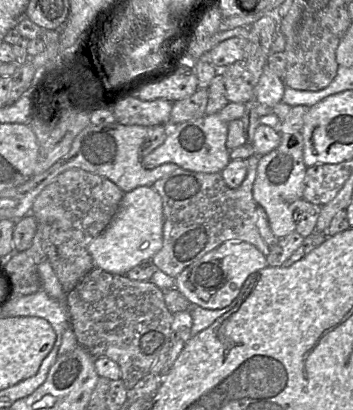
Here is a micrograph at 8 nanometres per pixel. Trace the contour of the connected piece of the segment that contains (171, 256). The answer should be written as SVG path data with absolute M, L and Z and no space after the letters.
M256 154L247 158L247 173L243 182L237 188L228 187L221 173L194 172L180 167L164 175L152 185L162 199L164 215L163 245L151 259L157 268L170 277L176 278L186 267L226 241L249 242L265 256L270 253L270 248L261 237L256 225L256 209L258 205L253 199L252 192L259 158L260 156Z

